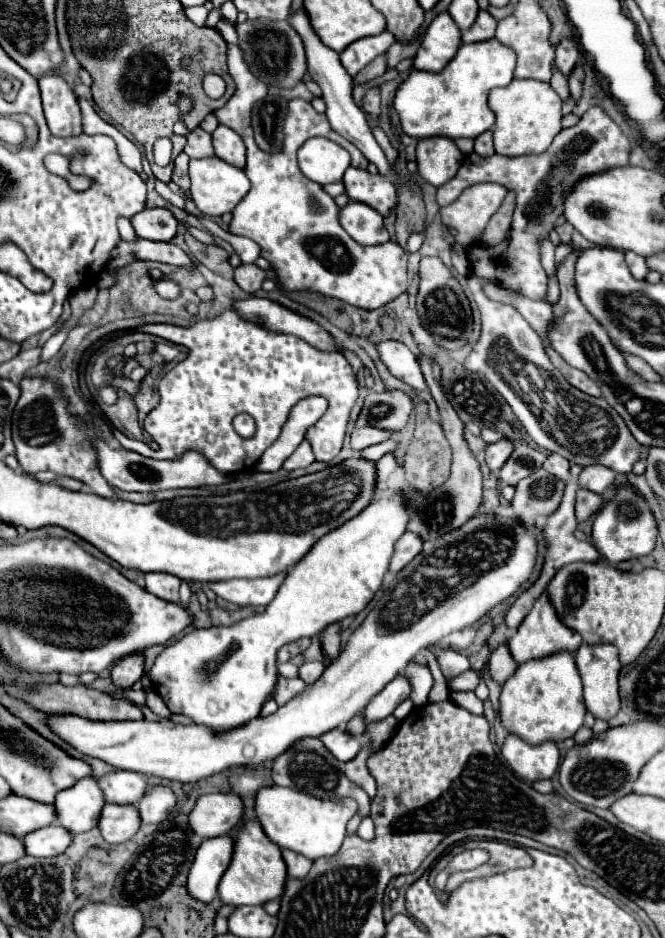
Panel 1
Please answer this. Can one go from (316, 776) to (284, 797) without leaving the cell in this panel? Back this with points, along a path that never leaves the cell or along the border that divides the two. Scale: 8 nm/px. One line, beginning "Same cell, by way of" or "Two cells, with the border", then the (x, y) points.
Two cells, with the border (274, 785), (292, 788), (303, 794), (331, 802), (353, 799), (359, 803), (360, 808)

